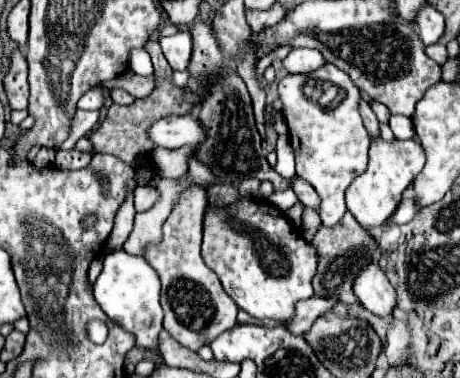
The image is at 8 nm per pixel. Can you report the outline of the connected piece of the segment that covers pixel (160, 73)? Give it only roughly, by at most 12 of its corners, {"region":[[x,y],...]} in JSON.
{"region":[[158,42],[144,48],[156,88],[132,106],[114,104],[92,132],[94,152],[154,172],[148,128],[198,108],[172,82]]}

